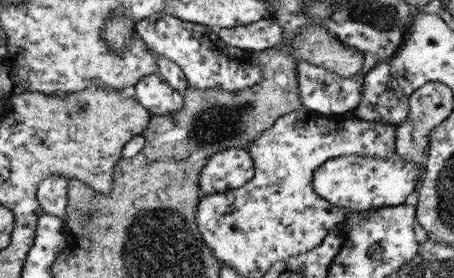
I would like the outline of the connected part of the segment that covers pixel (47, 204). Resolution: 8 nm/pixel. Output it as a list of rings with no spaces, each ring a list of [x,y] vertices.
[[[50,175],[39,184],[38,200],[46,214],[62,218],[67,214],[70,181],[62,175]]]

